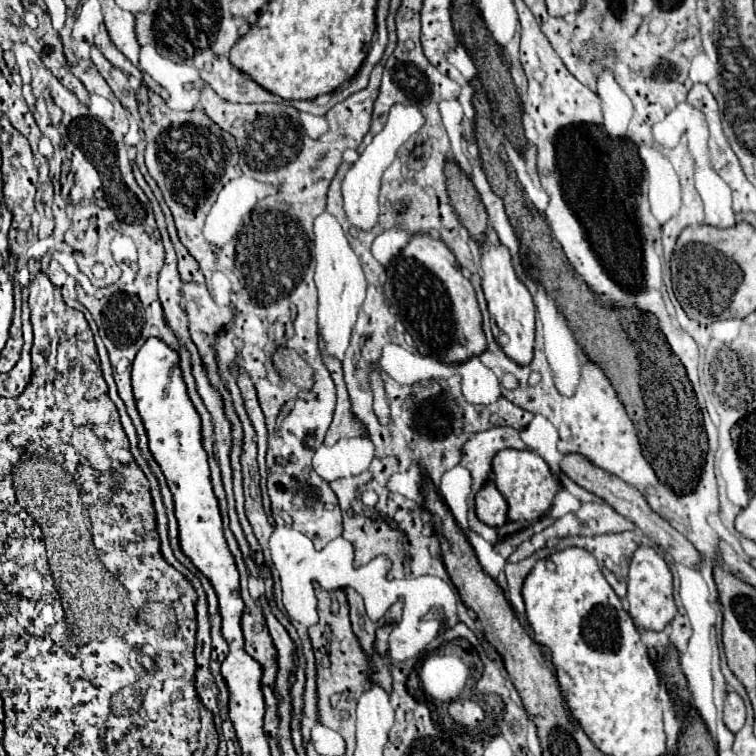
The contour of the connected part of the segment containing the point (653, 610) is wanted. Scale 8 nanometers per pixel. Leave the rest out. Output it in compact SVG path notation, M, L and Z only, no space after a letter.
M641 545L633 553L629 575L627 575L627 601L629 601L629 615L633 617L633 621L643 625L649 631L663 631L665 625L677 613L677 605L673 599L671 569L653 547Z

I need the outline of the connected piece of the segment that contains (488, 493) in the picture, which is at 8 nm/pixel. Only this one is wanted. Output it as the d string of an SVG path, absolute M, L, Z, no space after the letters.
M487 483L477 495L475 495L475 513L479 521L491 525L491 527L501 527L507 523L505 519L505 499L497 491L493 483Z

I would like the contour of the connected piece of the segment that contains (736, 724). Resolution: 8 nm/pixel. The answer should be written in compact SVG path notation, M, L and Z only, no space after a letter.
M729 691L725 695L723 721L725 721L727 729L733 731L733 733L737 733L743 727L743 723L745 723L745 703L743 703L741 695L735 693L735 691Z

